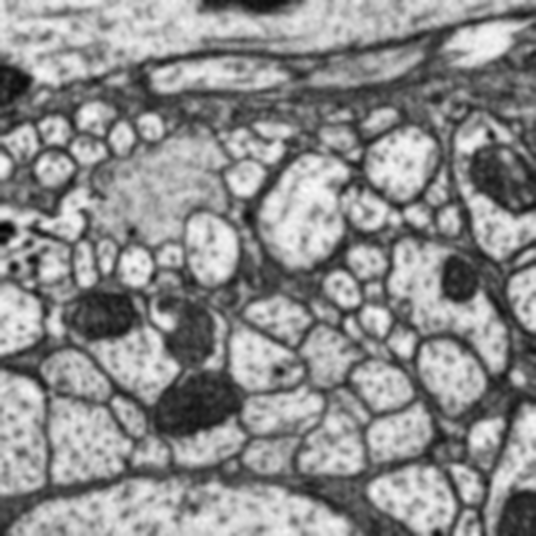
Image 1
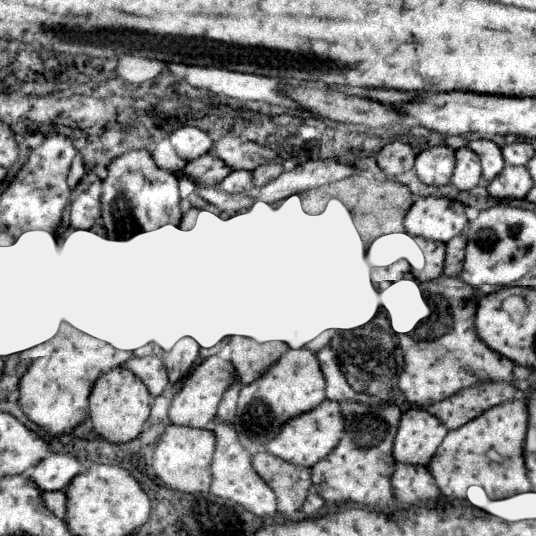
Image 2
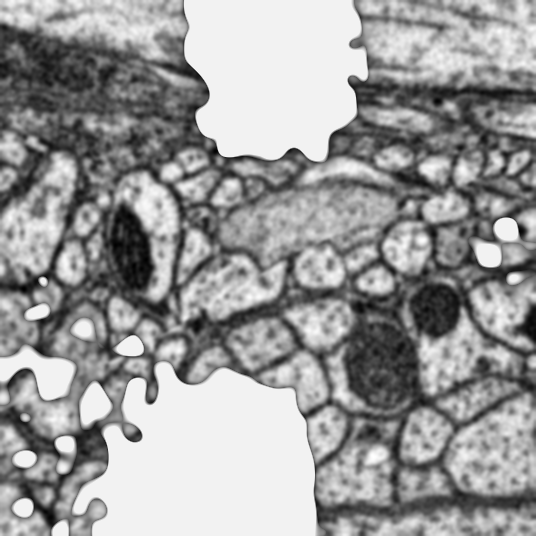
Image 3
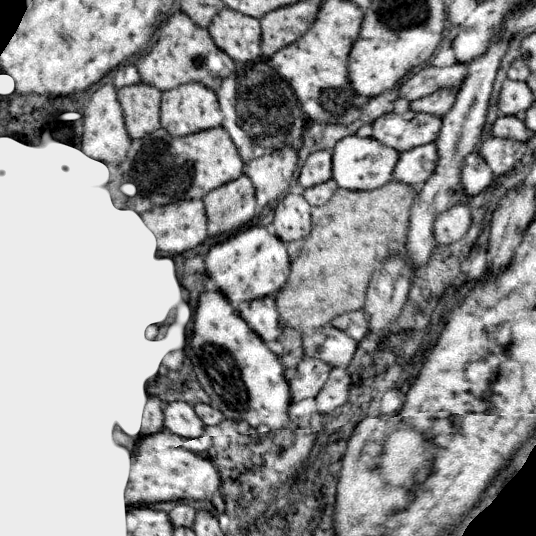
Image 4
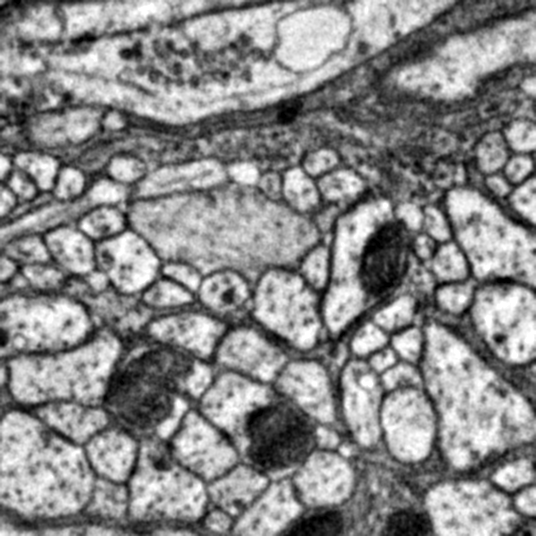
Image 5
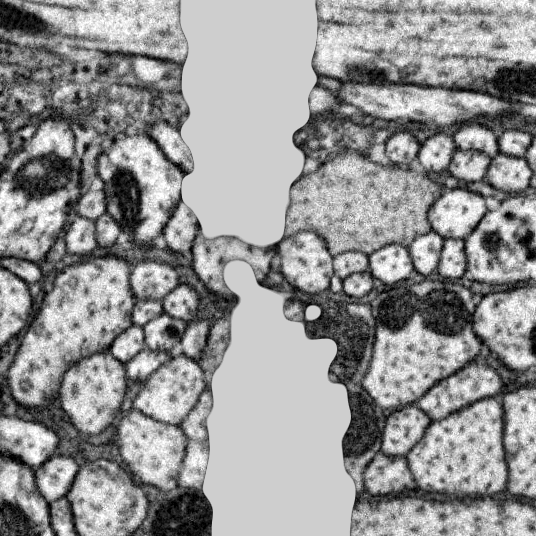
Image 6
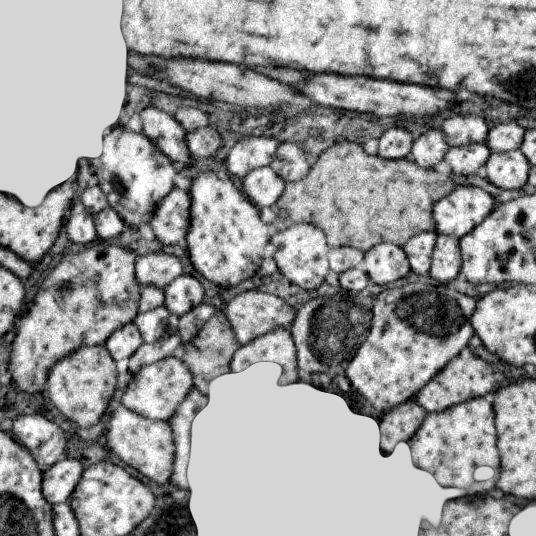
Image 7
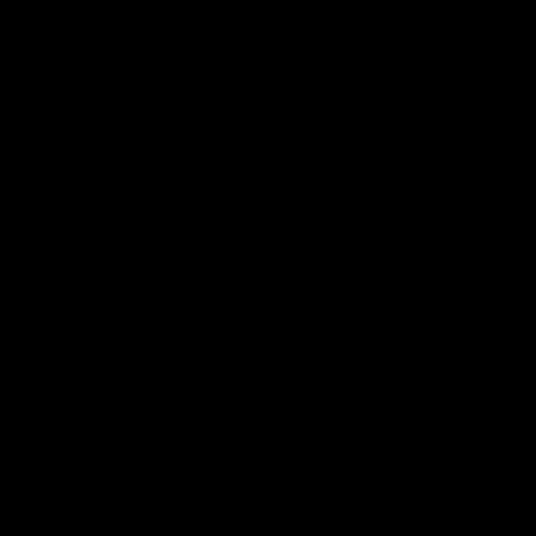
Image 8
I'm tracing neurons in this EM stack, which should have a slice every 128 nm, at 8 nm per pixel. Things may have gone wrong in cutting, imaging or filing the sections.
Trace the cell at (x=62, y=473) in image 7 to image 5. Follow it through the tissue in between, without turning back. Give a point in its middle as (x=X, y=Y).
(x=511, y=477)

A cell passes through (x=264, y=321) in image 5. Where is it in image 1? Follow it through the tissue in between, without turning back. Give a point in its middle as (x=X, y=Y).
(x=302, y=224)

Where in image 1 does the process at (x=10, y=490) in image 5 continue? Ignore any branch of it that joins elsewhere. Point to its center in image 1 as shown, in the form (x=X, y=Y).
(x=86, y=444)

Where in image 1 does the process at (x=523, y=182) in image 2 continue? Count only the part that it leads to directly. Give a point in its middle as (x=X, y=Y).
(x=53, y=169)

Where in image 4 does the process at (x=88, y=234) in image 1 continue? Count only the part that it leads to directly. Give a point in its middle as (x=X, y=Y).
(x=327, y=271)

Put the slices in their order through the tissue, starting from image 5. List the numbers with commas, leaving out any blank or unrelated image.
5, 4, 3, 2, 6, 7, 1

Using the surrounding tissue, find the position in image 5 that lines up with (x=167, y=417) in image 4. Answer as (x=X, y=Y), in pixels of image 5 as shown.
(x=457, y=272)

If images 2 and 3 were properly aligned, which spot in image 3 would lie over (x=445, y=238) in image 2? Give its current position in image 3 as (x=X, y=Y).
(x=463, y=223)

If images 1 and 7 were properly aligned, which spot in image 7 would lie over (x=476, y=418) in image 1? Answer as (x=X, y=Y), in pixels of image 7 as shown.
(x=52, y=417)

